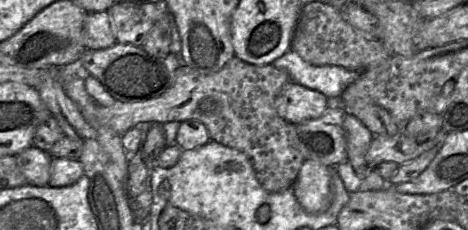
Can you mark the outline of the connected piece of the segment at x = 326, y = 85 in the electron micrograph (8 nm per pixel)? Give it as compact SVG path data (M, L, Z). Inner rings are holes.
M292 50L270 64L285 71L292 82L317 90L330 100L336 100L362 73L336 65L312 65Z

